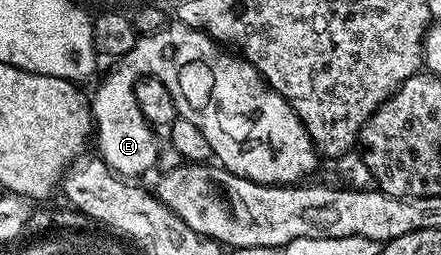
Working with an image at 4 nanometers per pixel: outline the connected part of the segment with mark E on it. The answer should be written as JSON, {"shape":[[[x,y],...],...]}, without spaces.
{"shape":[[[132,53],[118,58],[112,65],[93,97],[91,95],[95,147],[97,145],[98,156],[114,174],[135,179],[135,176],[147,172],[153,165],[155,167],[160,158],[160,146],[157,147],[153,140],[154,130],[141,112],[134,91],[142,78],[154,76],[154,70],[138,64]]]}

